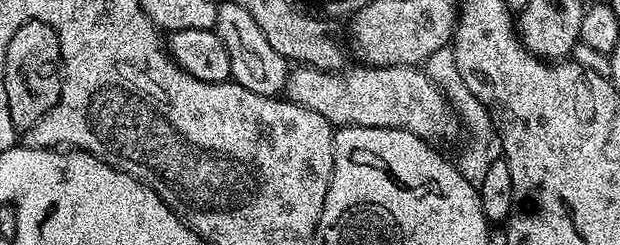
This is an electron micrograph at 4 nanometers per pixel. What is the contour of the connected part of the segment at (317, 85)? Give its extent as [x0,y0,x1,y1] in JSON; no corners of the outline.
[284,65,462,143]

